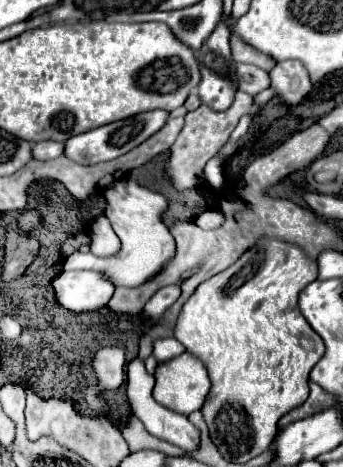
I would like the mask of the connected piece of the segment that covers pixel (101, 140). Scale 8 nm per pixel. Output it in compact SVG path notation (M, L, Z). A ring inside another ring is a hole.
M150 110L150 112L142 112L134 118L128 118L128 120L118 120L118 122L112 122L112 124L106 124L106 126L100 126L96 130L90 130L90 132L84 132L84 134L78 134L74 138L70 138L66 142L66 156L72 158L74 162L80 162L80 164L98 164L98 162L106 162L106 160L114 160L126 152L130 152L132 148L136 148L138 144L146 142L150 136L154 136L158 130L162 130L166 126L170 118L170 112L168 110Z

